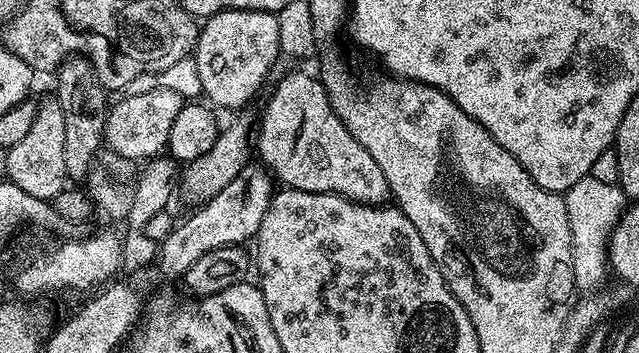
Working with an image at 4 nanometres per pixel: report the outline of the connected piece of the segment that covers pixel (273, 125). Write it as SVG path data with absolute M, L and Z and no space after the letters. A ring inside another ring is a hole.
M288 72L276 85L272 88L272 93L268 96L268 101L264 104L264 113L260 116L260 125L254 128L254 152L260 155L259 163L277 181L281 180L284 188L293 188L294 190L302 190L303 192L332 192L335 196L344 196L348 200L352 200L355 204L375 204L383 205L389 199L388 183L382 175L382 170L378 166L378 162L374 162L374 158L370 158L370 153L366 150L366 146L362 146L362 142L358 142L358 138L354 138L354 134L350 134L350 130L346 130L346 126L338 118L338 114L332 109L332 104L328 100L328 95L324 90L324 85L320 83L315 75L307 76L304 72Z

